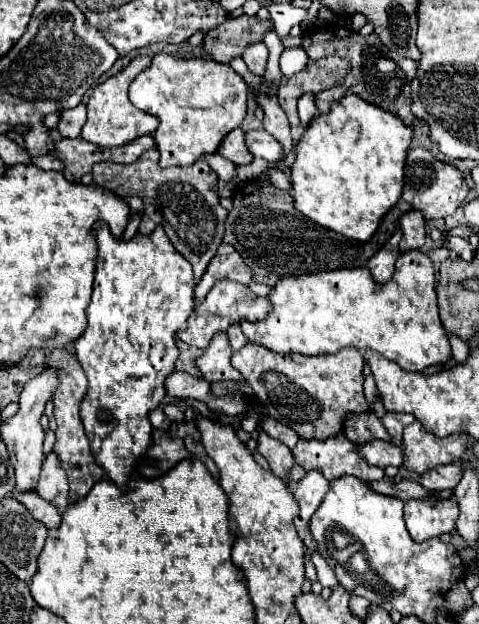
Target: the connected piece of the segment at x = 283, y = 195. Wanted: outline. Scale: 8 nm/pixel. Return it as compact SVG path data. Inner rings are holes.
M263 180L265 186L241 186L239 190L239 204L241 208L251 210L231 210L225 220L225 238L223 242L231 244L245 260L247 266L253 270L253 282L275 286L279 278L321 272L321 270L337 270L337 268L357 268L367 266L367 260L383 248L387 238L399 228L399 214L411 210L407 202L399 200L381 220L377 232L369 242L359 242L345 238L333 230L327 230L307 216L303 216L293 206L293 198L287 190L279 190L271 182ZM267 208L267 210L257 210Z

